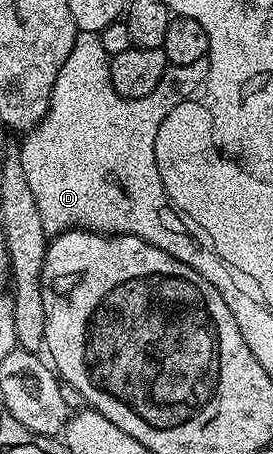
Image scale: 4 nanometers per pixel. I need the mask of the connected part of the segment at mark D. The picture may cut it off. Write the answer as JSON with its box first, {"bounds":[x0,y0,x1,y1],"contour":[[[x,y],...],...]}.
{"bounds":[20,31,157,247],"contour":[[[82,31],[78,34],[71,53],[67,53],[67,61],[63,61],[63,69],[59,69],[59,77],[55,77],[55,89],[49,98],[49,108],[41,124],[20,140],[23,170],[31,193],[35,197],[42,227],[49,237],[56,237],[70,229],[95,231],[103,235],[134,235],[157,247],[157,219],[153,219],[153,207],[149,207],[149,98],[124,99],[111,85],[109,60],[111,56],[103,49],[100,34]]]}

